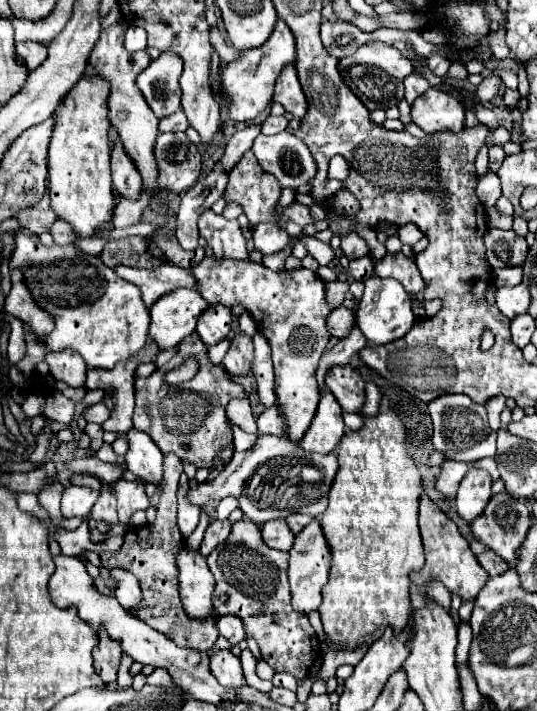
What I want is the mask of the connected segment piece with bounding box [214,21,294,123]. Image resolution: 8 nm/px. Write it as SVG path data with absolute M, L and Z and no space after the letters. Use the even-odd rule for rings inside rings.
M278 21L264 45L240 51L236 61L220 63L220 79L218 79L220 89L218 93L214 93L214 97L218 101L222 99L228 101L228 115L232 121L236 123L254 121L272 101L274 81L280 75L282 67L290 61L294 61L294 37L292 37L292 31L286 27L286 23Z

